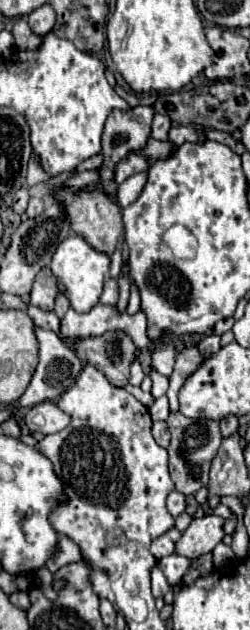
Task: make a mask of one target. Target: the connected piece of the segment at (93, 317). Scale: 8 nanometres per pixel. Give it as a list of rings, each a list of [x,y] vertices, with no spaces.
[[[97,304],[89,312],[83,312],[83,314],[69,308],[67,314],[61,318],[59,338],[67,346],[75,348],[77,342],[81,342],[83,338],[101,336],[111,330],[123,330],[125,334],[131,336],[141,351],[149,351],[152,343],[147,337],[146,329],[146,315],[141,310],[131,316],[127,312],[119,312],[115,306]]]

